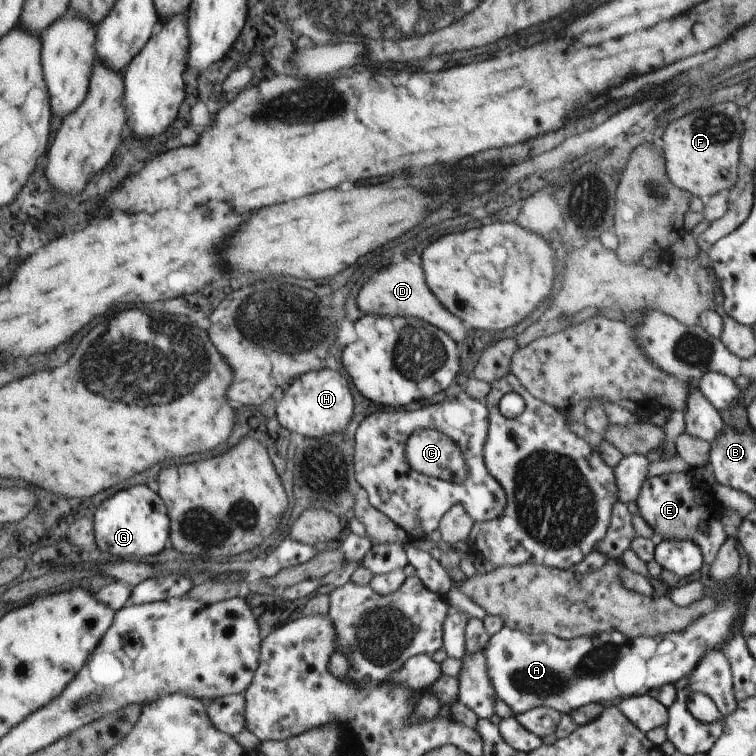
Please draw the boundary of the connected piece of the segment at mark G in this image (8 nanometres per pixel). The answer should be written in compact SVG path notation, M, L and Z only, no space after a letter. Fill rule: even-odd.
M133 486L120 490L104 500L97 510L93 510L96 548L108 553L110 559L145 558L163 552L170 547L172 536L172 518L168 505L163 502L159 492L153 492L149 486Z

